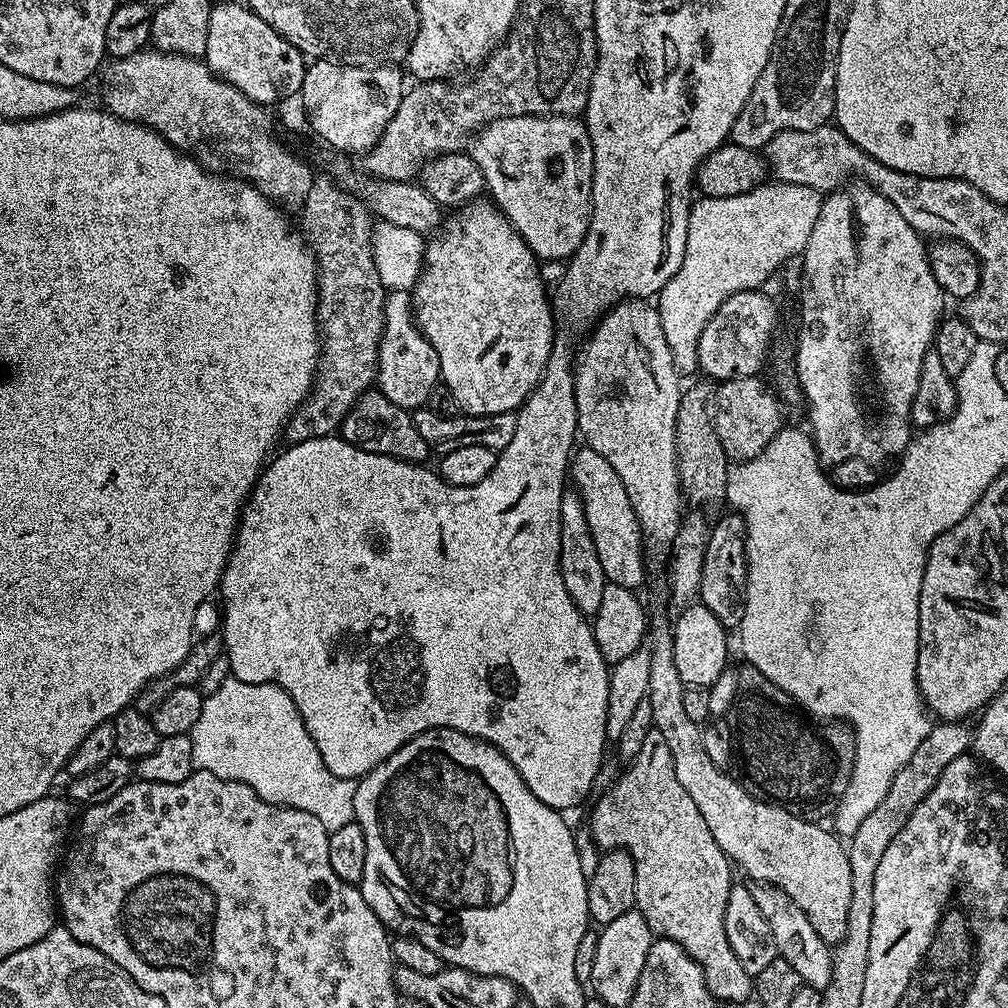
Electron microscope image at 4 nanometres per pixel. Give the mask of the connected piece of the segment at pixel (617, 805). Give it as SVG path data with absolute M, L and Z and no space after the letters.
M653 726L650 734L646 734L646 738L642 742L642 750L638 750L636 757L625 768L628 769L621 774L620 781L609 792L602 793L600 801L592 808L592 836L596 839L597 846L600 847L600 850L627 850L632 855L634 874L638 874L635 911L644 916L649 924L649 930L653 934L665 940L678 942L678 946L682 946L682 950L686 950L686 954L690 954L690 958L694 958L694 962L698 962L698 966L702 966L710 994L714 994L717 1000L725 1005L732 1004L732 1006L738 1006L743 1000L753 999L754 978L750 974L746 974L742 962L738 962L738 954L734 954L734 949L730 946L730 938L726 936L726 898L730 898L730 890L734 883L733 865L718 846L718 842L714 842L714 834L710 834L710 826L706 826L702 814L698 814L698 806L694 806L694 802L691 800L690 794L686 794L682 782L678 782L678 774L674 774L674 758L670 755L670 746L667 744L666 738L662 738L662 734L657 728Z

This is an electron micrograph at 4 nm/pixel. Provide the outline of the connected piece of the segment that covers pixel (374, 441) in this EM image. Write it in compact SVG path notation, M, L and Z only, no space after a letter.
M369 390L360 397L350 414L346 414L346 418L340 423L338 432L346 442L362 450L409 460L411 464L427 461L427 456L430 456L428 444L422 442L422 434L414 430L412 412L402 406L394 406L394 402L390 402L390 398L386 398L379 390Z

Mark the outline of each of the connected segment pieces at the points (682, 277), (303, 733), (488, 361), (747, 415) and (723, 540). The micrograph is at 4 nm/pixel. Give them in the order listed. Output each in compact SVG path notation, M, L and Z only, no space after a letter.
M765 182L746 194L706 196L697 201L688 209L688 233L682 266L678 266L678 274L674 274L674 278L664 281L664 288L658 294L662 334L666 334L666 346L670 346L674 366L681 374L695 373L699 369L698 340L702 338L702 330L706 330L706 322L714 318L718 306L722 306L726 298L736 292L760 290L768 278L781 271L779 268L791 256L799 257L804 253L814 222L818 222L822 196L810 186Z
M235 678L222 682L214 694L204 696L204 705L190 735L194 746L194 762L199 771L209 772L223 780L242 782L250 786L254 794L271 804L306 810L306 814L314 814L314 818L318 818L318 822L322 822L329 833L338 830L338 826L355 821L354 794L357 781L335 776L326 770L326 762L322 762L322 754L318 754L314 738L310 738L306 730L298 706L294 706L294 698L290 698L290 694L277 684L255 684Z
M478 198L470 204L465 204L462 208L457 208L451 213L452 217L447 217L445 224L441 227L441 230L431 237L427 241L424 250L424 269L420 271L420 276L416 280L416 286L414 291L411 293L412 303L414 305L414 319L425 338L434 346L434 350L438 354L438 362L440 363L440 379L442 381L443 387L448 387L452 391L452 396L454 399L460 403L459 411L461 413L467 414L469 416L497 416L503 412L516 412L520 405L527 400L528 395L533 392L536 388L536 384L540 381L541 376L544 375L544 367L548 361L548 355L552 353L552 345L554 343L554 335L552 336L552 316L554 317L554 308L550 303L550 296L544 293L544 280L540 277L540 272L536 269L536 264L538 265L538 257L530 250L530 246L516 233L516 227L509 222L504 216L503 212L496 207L495 203L488 198Z
M759 375L733 378L723 381L715 389L716 429L722 446L728 451L729 461L739 462L760 456L762 450L766 450L766 446L770 446L772 439L785 427L785 409L779 395L773 394L770 388L768 393L767 386L760 379Z
M729 511L729 516L724 516L720 521L711 525L708 534L708 545L706 546L706 554L702 562L702 582L700 583L699 603L705 604L710 610L710 614L714 614L714 618L718 618L718 622L722 622L722 626L729 630L739 629L742 618L746 614L746 582L748 581L748 559L746 558L746 526L739 512Z

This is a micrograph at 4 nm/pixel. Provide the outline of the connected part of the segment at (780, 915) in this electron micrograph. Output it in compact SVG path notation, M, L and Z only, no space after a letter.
M752 882L748 884L750 894L754 894L754 902L762 910L766 922L770 922L770 932L774 934L776 951L779 959L790 962L794 970L798 970L801 981L812 988L825 989L832 980L833 949L810 926L810 918L806 918L804 911L787 896L781 888L774 888L771 884Z

